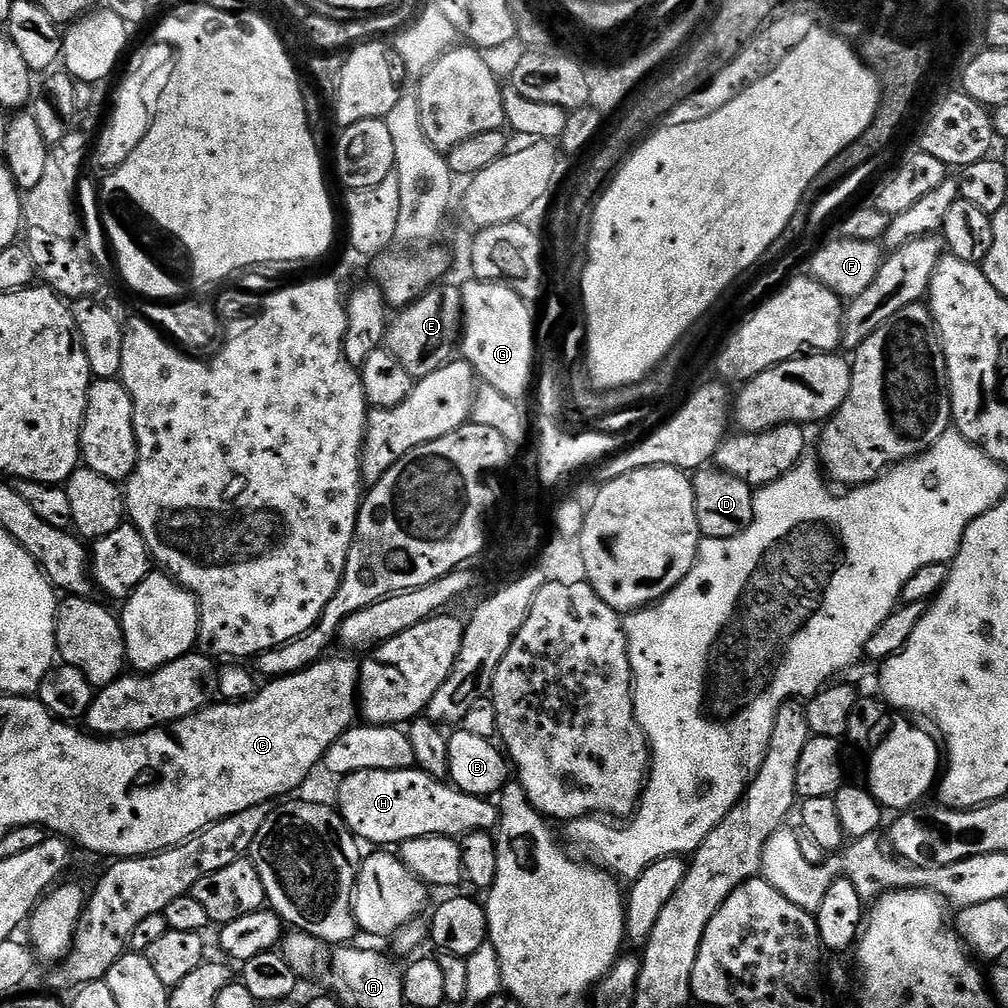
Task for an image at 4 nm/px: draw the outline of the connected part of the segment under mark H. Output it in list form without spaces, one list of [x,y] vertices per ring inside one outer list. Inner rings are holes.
[[[415,766],[406,770],[358,770],[339,784],[335,807],[352,835],[365,845],[399,846],[423,836],[459,838],[471,832],[492,832],[498,824],[498,808],[491,799],[461,792]]]

